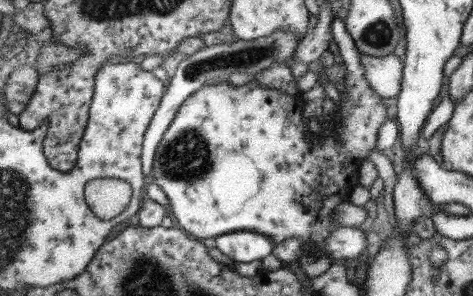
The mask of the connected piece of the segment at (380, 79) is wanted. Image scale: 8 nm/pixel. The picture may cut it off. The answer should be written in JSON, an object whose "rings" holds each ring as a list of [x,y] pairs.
{"rings":[[[362,53],[363,68],[368,81],[381,97],[398,97],[402,89],[405,62],[390,53],[377,58]]]}

